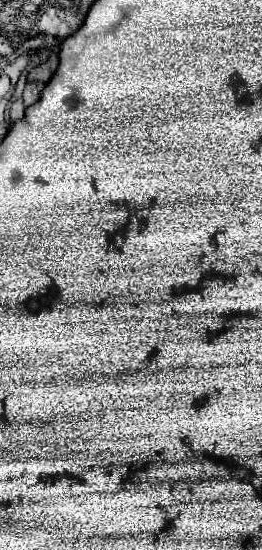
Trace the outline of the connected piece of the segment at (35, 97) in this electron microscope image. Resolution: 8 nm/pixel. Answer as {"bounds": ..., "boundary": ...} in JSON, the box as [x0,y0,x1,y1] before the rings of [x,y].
{"bounds":[23,81,45,107],"boundary":[[[29,81],[29,83],[25,85],[23,101],[25,101],[25,105],[27,105],[27,107],[29,107],[29,105],[33,105],[35,101],[39,101],[43,87],[45,87],[45,83],[37,83],[37,81]]]}

